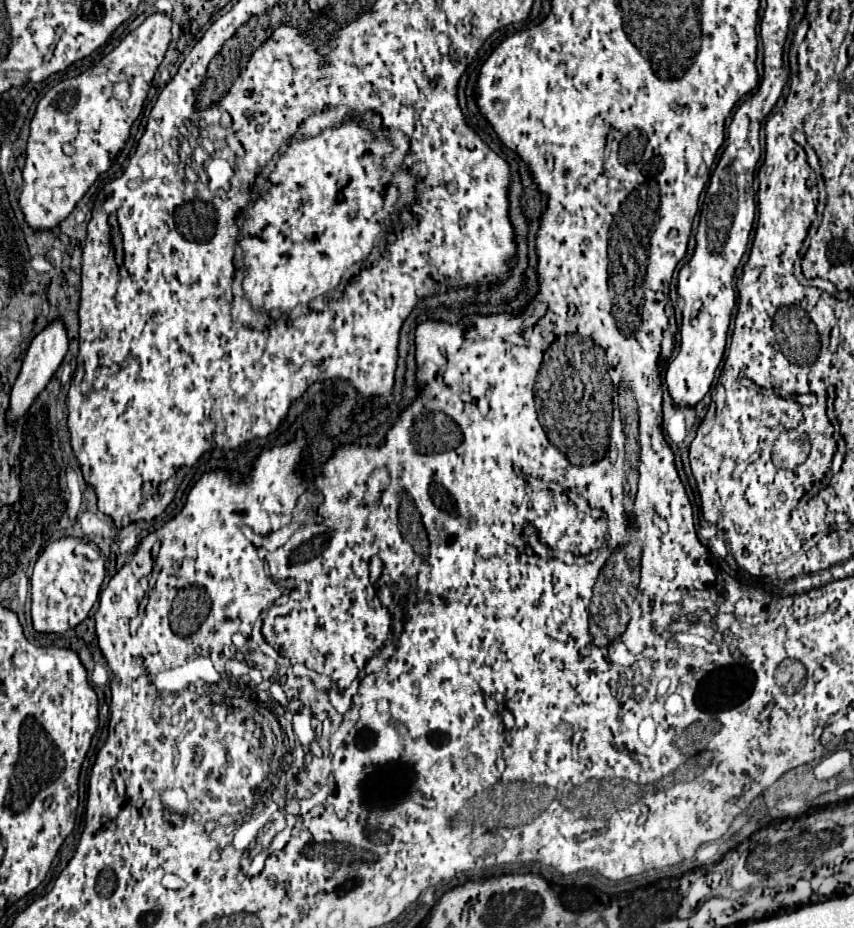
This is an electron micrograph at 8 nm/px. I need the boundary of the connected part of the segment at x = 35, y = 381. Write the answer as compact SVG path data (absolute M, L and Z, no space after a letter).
M54 320L50 322L42 332L38 332L22 360L22 370L18 374L16 384L12 386L12 396L10 396L10 410L8 410L8 422L16 422L26 410L28 406L36 400L36 396L46 388L46 384L50 382L50 378L54 376L56 368L60 366L62 358L68 352L68 334L64 328L62 320Z

